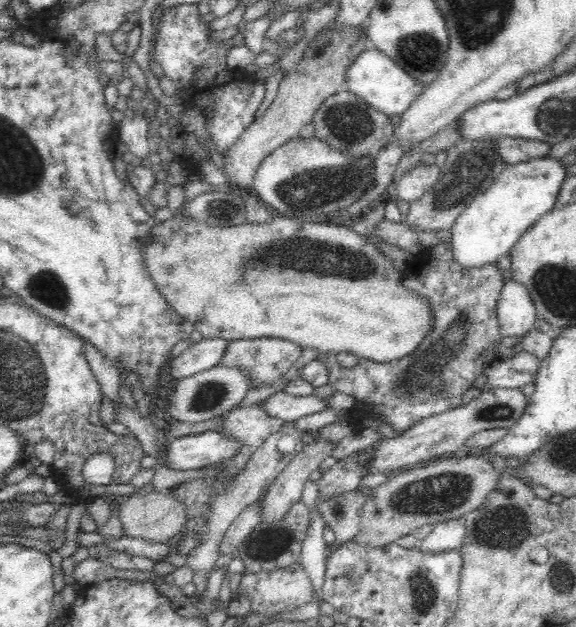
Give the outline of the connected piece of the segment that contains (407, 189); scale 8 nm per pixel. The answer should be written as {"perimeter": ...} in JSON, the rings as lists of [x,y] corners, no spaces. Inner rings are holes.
{"perimeter":[[[418,164],[395,183],[396,195],[402,201],[414,201],[426,193],[438,180],[441,169],[435,164]]]}

